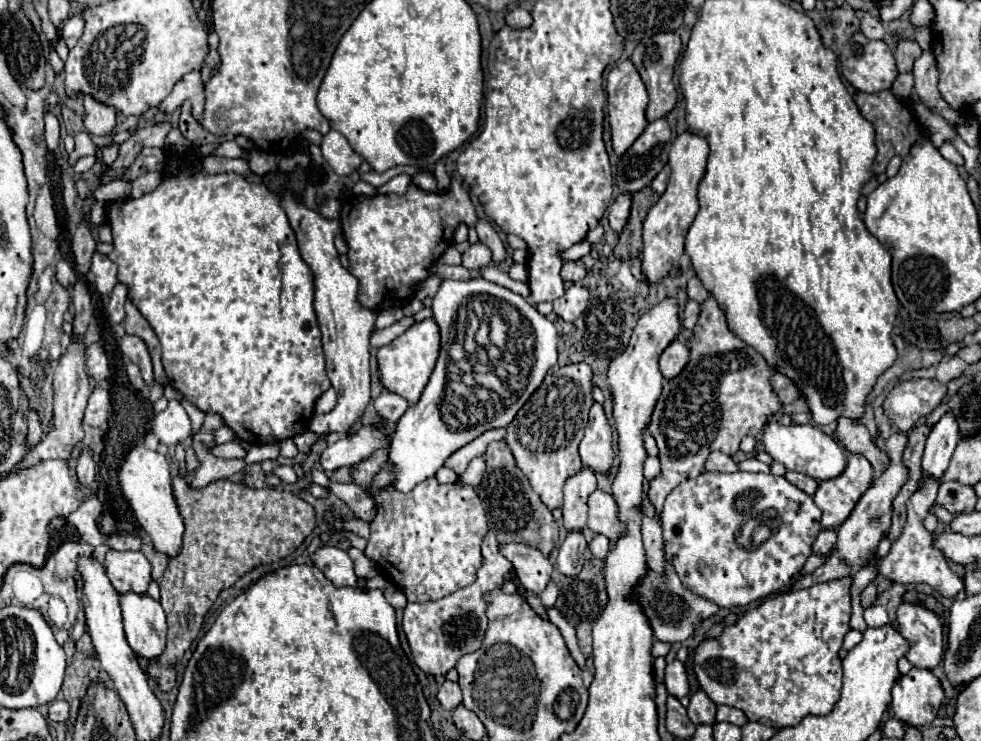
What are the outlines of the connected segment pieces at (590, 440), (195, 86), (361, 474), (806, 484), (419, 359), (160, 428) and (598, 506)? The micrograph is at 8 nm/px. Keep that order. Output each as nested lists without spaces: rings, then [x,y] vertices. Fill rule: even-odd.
[[[597,402],[591,406],[585,436],[579,444],[579,454],[583,464],[587,464],[595,472],[607,472],[613,464],[615,452],[611,440],[611,426],[605,418],[603,406]]]
[[[189,72],[175,88],[173,92],[159,104],[159,110],[163,114],[171,114],[175,108],[183,104],[183,100],[191,100],[193,108],[191,114],[197,122],[203,120],[203,110],[205,110],[205,94],[203,94],[203,84],[201,84],[201,74],[199,72]]]
[[[389,446],[379,448],[371,456],[363,458],[359,464],[353,466],[353,470],[351,470],[351,482],[355,482],[355,484],[363,486],[365,490],[369,490],[369,484],[375,478],[377,472],[391,470],[391,462],[387,460],[387,456],[389,456]]]
[[[787,470],[787,472],[785,472],[785,478],[787,478],[791,484],[795,484],[799,490],[807,492],[809,496],[813,496],[813,494],[815,494],[817,482],[815,482],[813,478],[809,478],[809,476],[803,476],[801,472],[791,472],[791,470]]]
[[[427,318],[423,322],[415,322],[405,334],[397,336],[389,346],[383,346],[377,350],[377,362],[379,362],[379,378],[381,384],[393,392],[403,396],[409,404],[417,404],[423,388],[429,382],[429,376],[435,368],[439,356],[439,326],[433,318]]]
[[[171,398],[169,406],[163,412],[153,416],[151,430],[159,438],[159,442],[169,446],[169,444],[183,442],[191,436],[191,420],[185,408],[181,406],[181,402]]]
[[[595,490],[587,498],[587,528],[595,534],[605,534],[609,540],[615,540],[615,536],[623,534],[623,524],[619,524],[615,500],[611,494],[603,490]]]

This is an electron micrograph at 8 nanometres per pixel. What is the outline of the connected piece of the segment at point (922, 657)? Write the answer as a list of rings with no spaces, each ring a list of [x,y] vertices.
[[[901,604],[897,608],[899,632],[911,642],[905,658],[915,668],[933,670],[943,660],[943,624],[937,614],[917,604]]]

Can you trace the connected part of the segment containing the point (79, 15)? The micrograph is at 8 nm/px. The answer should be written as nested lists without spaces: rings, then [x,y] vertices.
[[[75,12],[73,16],[69,16],[61,28],[61,36],[65,38],[67,46],[73,48],[77,44],[77,40],[81,38],[83,34],[83,28],[85,28],[85,18],[83,18],[83,12]]]

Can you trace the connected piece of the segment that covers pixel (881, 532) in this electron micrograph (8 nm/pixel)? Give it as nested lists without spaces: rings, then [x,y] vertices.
[[[895,432],[895,434],[889,436],[889,440],[885,442],[885,452],[889,456],[887,468],[881,472],[881,476],[873,478],[869,490],[861,496],[859,504],[851,512],[851,516],[837,530],[837,544],[835,544],[835,550],[831,552],[831,556],[827,556],[827,560],[815,572],[811,572],[807,576],[795,576],[793,578],[793,590],[809,588],[811,584],[817,584],[817,582],[829,582],[829,580],[853,576],[855,572],[859,572],[867,564],[869,556],[877,550],[879,542],[889,534],[891,518],[893,518],[893,500],[899,494],[901,486],[909,478],[909,468],[903,464],[905,448],[907,448],[907,434],[905,432]]]

